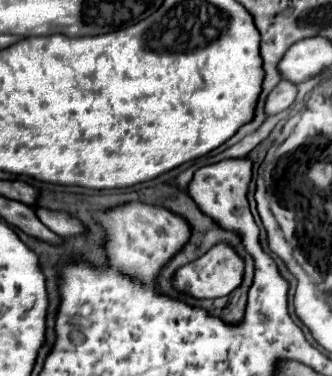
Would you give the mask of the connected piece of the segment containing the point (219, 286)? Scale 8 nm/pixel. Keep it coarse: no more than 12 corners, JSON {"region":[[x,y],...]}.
{"region":[[216,244],[178,268],[172,286],[220,298],[240,286],[242,258]]}

